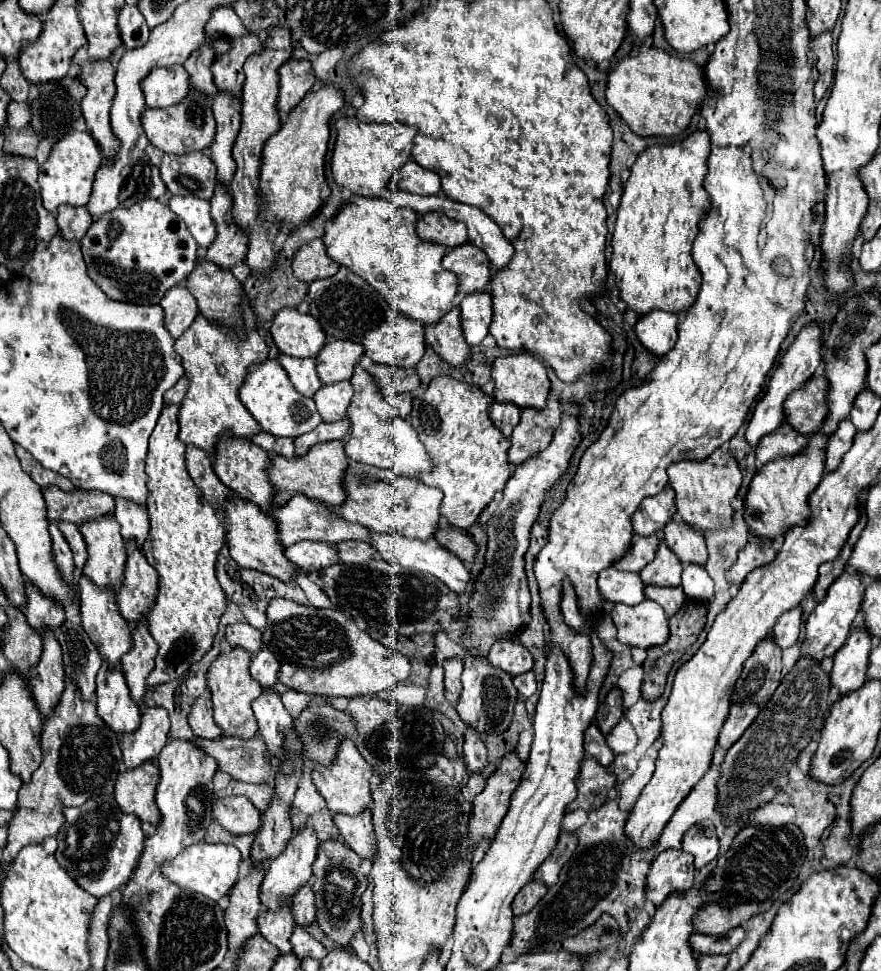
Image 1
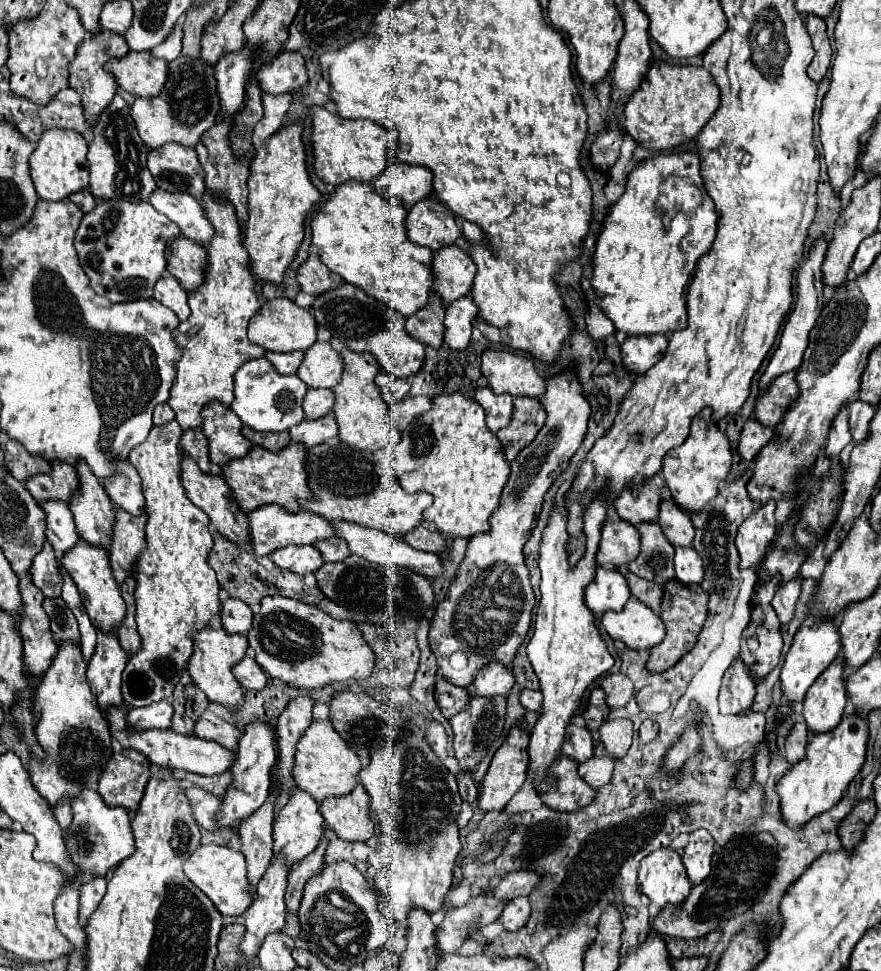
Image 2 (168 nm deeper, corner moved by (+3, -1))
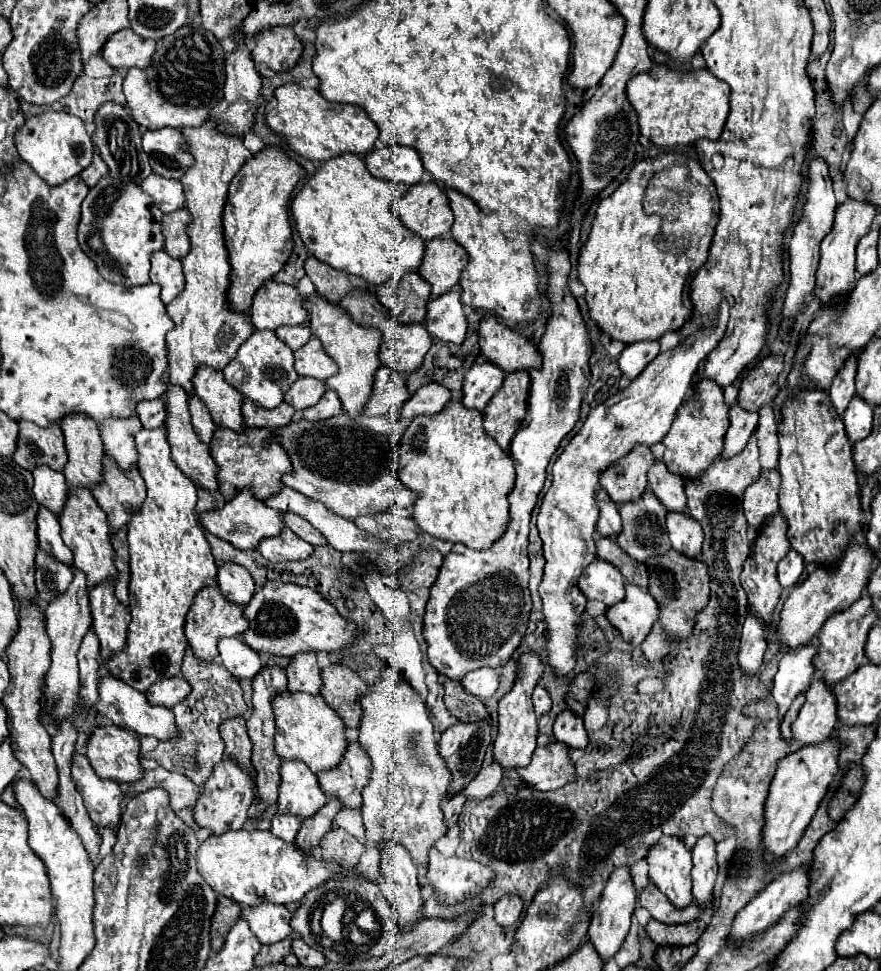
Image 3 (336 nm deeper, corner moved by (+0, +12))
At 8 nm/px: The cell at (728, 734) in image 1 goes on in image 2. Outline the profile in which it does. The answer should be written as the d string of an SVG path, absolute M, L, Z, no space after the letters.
M740 657L726 669L720 687L720 713L744 713L752 707L756 695L756 683L750 679Z

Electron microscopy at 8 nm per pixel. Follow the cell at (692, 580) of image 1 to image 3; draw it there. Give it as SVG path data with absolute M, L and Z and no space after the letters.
M685 512L667 514L667 530L673 544L673 550L687 558L699 558L701 556L701 544L703 544L703 530L697 526L697 520L689 518Z

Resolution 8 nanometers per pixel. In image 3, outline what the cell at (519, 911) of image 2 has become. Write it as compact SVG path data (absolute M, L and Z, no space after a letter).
M505 894L501 900L495 902L495 914L497 922L501 926L515 926L523 912L523 900L517 894Z

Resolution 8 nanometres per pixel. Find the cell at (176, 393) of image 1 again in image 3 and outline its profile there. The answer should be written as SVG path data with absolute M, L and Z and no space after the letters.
M145 400L139 404L137 408L139 420L145 428L157 428L161 424L165 424L167 418L167 410L165 410L165 400Z

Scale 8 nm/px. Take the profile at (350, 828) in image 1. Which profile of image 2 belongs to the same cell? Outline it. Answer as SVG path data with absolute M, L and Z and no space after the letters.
M360 783L348 795L330 797L320 803L320 811L328 827L332 827L336 835L346 841L366 841L374 835L374 823L368 809L370 797Z

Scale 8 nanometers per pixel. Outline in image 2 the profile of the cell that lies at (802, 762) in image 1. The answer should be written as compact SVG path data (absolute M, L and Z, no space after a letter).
M798 719L792 725L792 729L790 729L790 733L788 733L786 741L784 741L786 761L790 765L798 763L798 759L802 759L802 755L806 753L806 739L808 739L808 735L806 735L806 723L804 723L804 719Z

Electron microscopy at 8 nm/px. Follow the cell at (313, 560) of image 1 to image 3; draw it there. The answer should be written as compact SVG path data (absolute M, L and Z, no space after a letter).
M285 530L281 536L265 538L257 548L271 562L287 562L287 560L305 560L313 554L313 546L301 540L293 530Z

